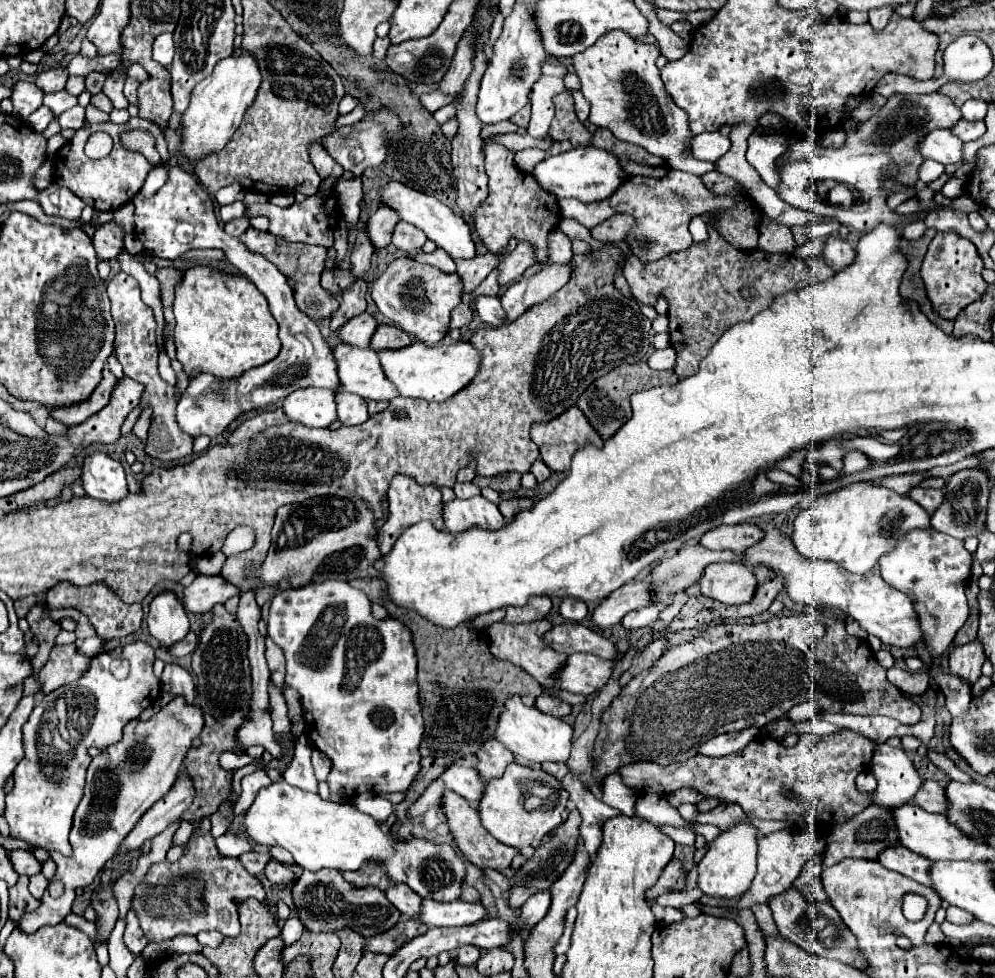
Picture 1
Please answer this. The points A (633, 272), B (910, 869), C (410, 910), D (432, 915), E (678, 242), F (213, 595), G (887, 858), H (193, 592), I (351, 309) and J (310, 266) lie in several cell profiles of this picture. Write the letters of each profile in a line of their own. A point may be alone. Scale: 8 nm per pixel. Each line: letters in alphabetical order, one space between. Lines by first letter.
A
B G
C
D
E
F H
I
J

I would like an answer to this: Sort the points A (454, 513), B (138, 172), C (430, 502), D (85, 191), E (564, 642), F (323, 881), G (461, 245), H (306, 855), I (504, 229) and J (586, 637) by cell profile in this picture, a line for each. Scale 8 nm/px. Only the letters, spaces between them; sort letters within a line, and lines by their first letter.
A
B D
C
E J
F
G
H
I

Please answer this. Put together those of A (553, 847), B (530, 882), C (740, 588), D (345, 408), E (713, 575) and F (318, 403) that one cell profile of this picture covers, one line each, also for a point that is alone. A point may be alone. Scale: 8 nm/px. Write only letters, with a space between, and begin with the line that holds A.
A B
C E
D
F

